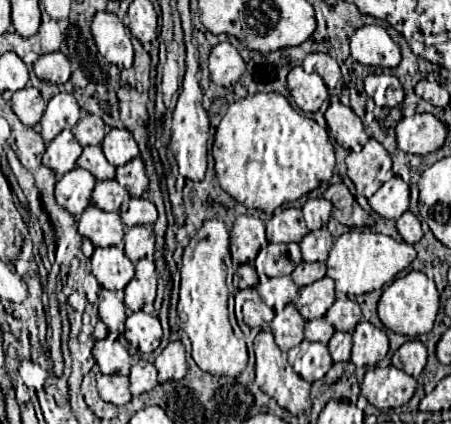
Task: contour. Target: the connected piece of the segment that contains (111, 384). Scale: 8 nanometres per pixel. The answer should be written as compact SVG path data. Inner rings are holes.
M99 374L97 376L97 390L101 394L101 398L105 402L111 404L127 404L131 400L131 392L129 392L129 378L121 376L121 374Z

